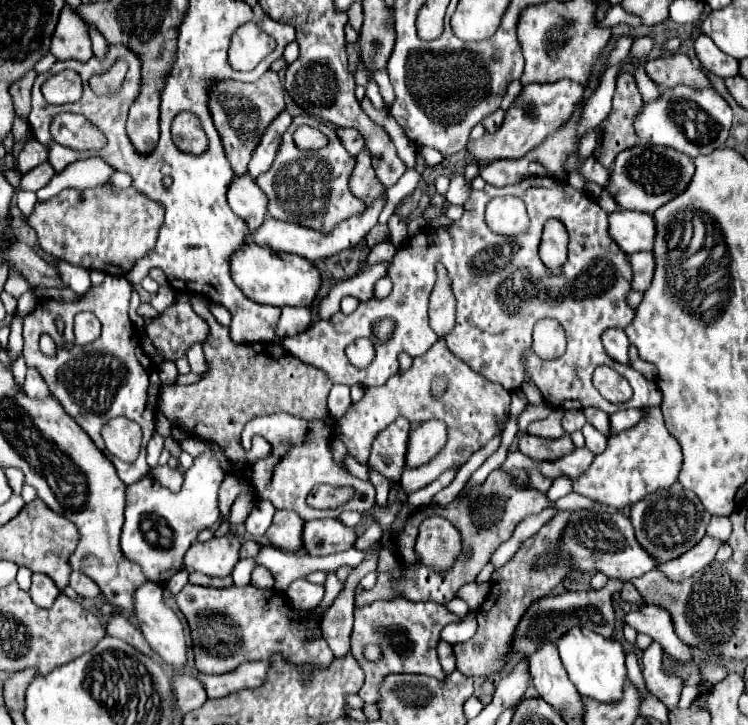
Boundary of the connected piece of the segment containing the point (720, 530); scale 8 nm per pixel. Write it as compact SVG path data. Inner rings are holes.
M712 517L710 525L708 525L708 535L726 541L732 533L732 523L728 517Z

